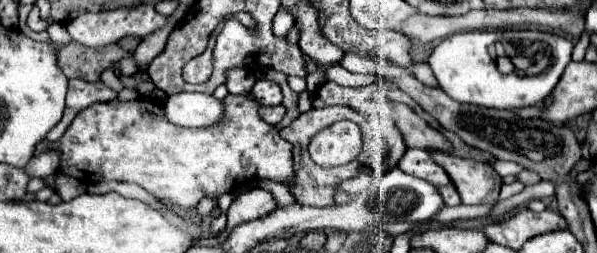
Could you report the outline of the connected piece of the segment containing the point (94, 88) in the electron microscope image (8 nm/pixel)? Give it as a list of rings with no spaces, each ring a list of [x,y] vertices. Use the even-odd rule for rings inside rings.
[[[70,79],[68,83],[68,95],[66,95],[66,109],[64,109],[64,117],[62,121],[46,135],[46,141],[54,143],[58,141],[66,127],[72,123],[72,119],[76,117],[76,113],[80,113],[82,109],[86,109],[92,103],[98,101],[112,101],[116,99],[118,93],[114,93],[110,87],[106,87],[102,81],[80,81],[80,79]]]

